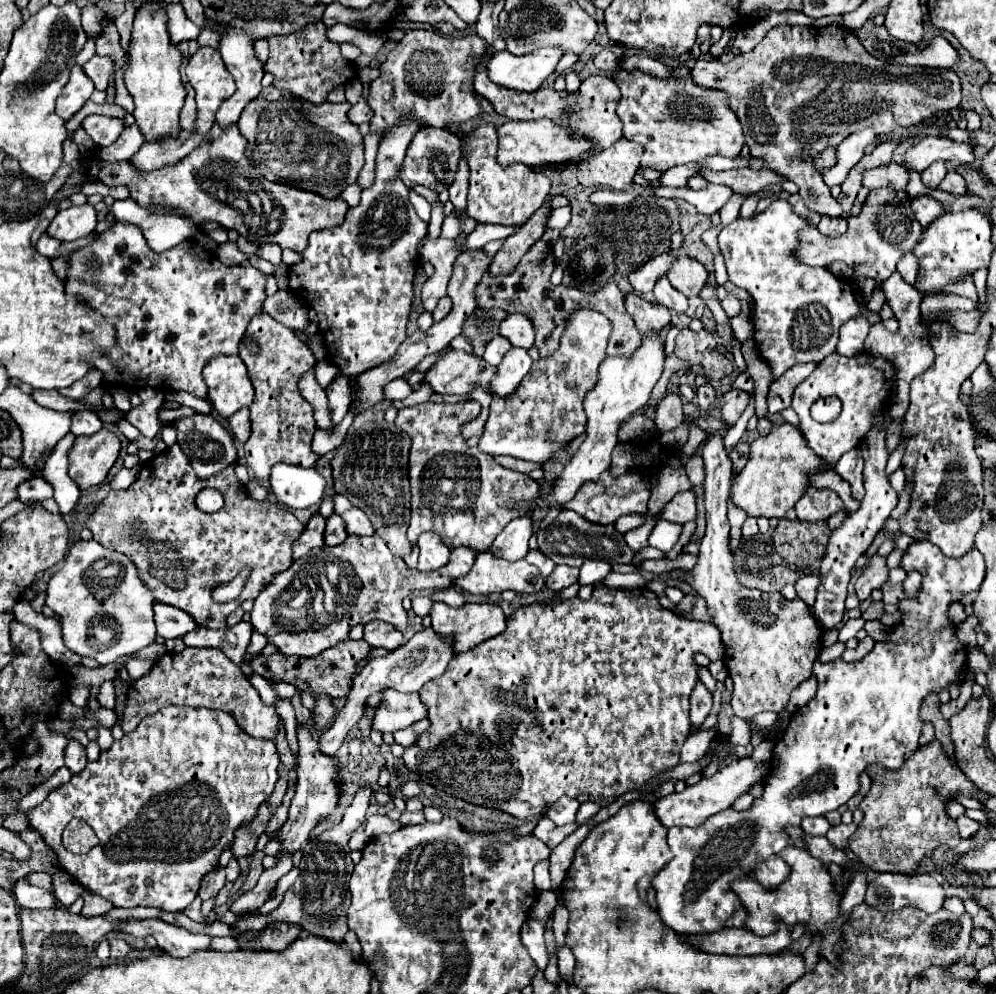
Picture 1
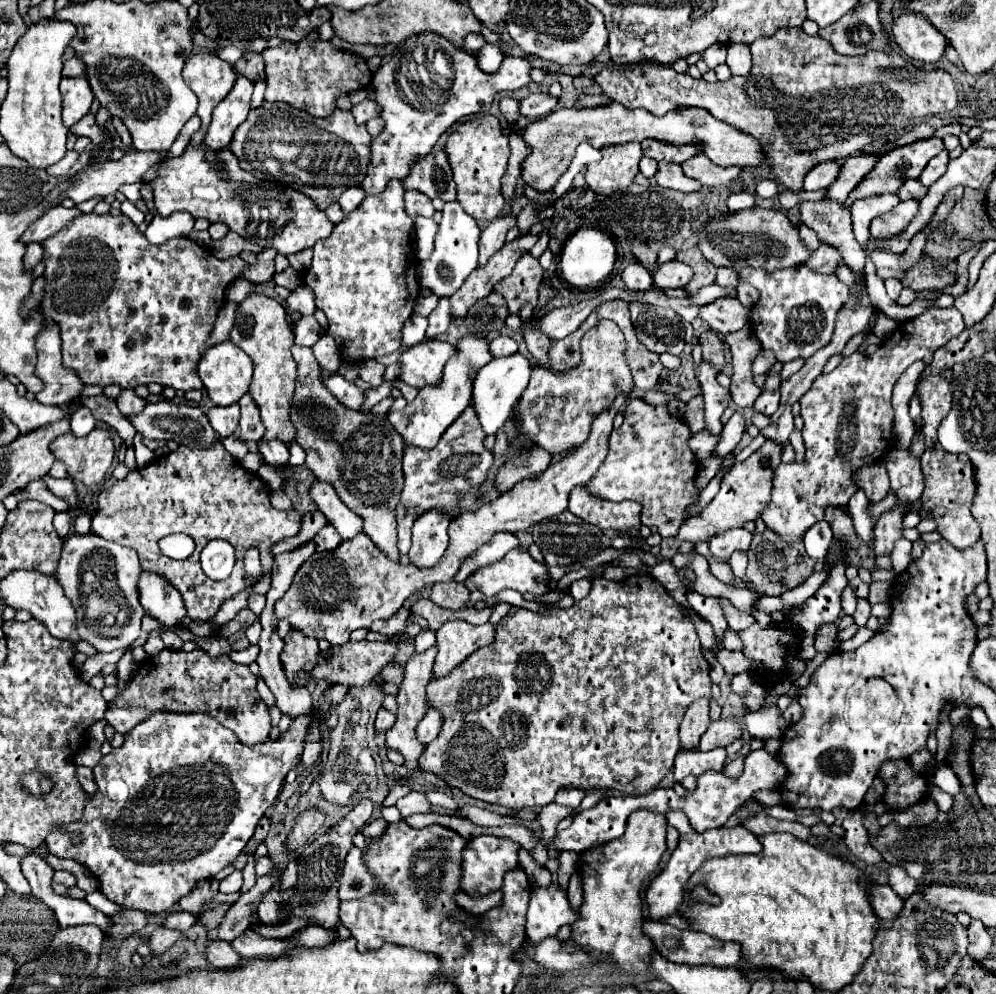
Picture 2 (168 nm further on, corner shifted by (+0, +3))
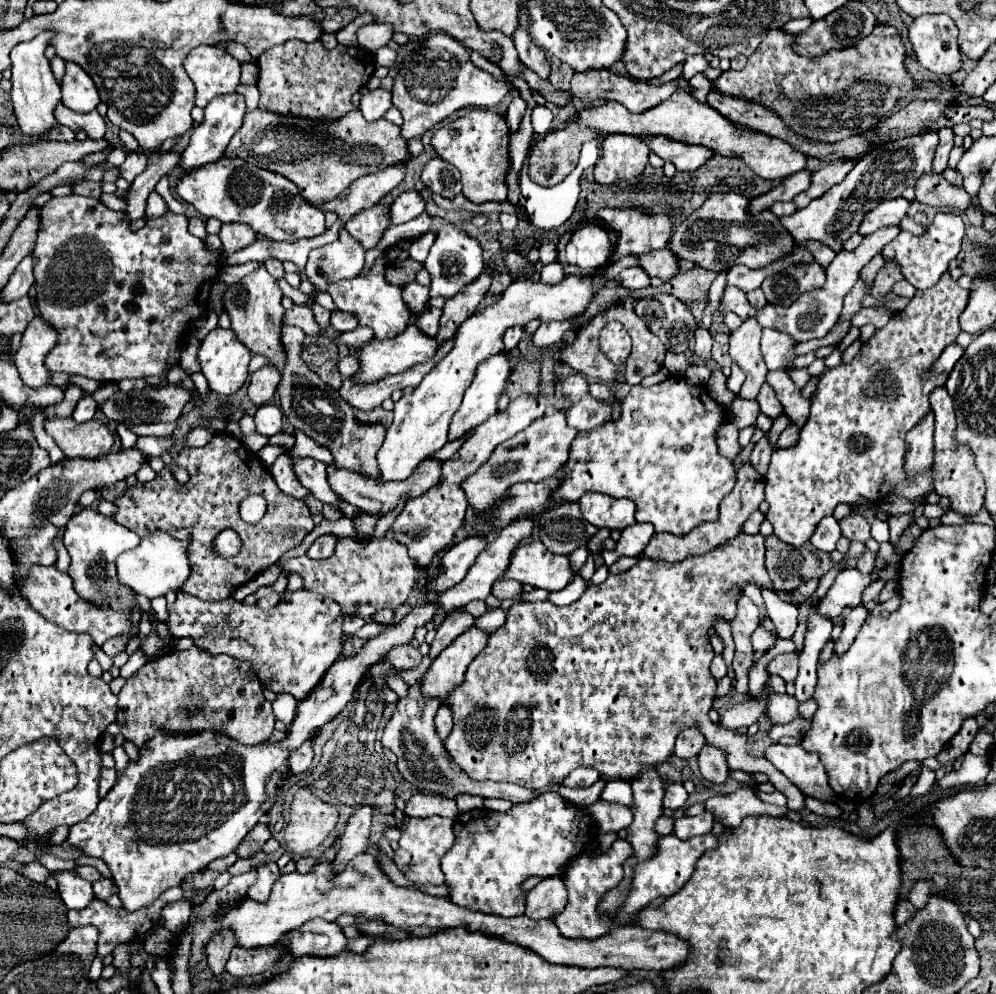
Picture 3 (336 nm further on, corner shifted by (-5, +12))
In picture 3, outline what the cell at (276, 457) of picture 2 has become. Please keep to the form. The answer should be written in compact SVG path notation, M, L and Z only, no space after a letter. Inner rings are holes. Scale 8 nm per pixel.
M265 404L265 408L257 408L255 412L255 426L261 436L275 436L281 432L283 424L283 412L275 404Z

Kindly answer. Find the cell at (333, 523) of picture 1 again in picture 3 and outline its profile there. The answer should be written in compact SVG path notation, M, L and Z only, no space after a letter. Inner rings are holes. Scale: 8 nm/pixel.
M323 534L319 536L313 546L309 548L307 556L309 558L315 558L315 560L323 560L323 558L329 558L335 550L335 544L337 544L337 536L335 534Z

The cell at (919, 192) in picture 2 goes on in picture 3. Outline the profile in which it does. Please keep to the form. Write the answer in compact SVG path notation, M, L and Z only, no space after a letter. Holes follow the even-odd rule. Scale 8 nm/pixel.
M925 174L915 184L915 200L935 206L935 208L957 208L965 210L971 204L971 196L953 184L949 184L941 174Z

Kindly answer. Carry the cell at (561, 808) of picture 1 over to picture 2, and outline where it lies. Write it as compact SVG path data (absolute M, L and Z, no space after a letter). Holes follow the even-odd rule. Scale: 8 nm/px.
M560 789L560 793L556 793L556 803L566 807L578 807L584 795L586 793L580 789Z

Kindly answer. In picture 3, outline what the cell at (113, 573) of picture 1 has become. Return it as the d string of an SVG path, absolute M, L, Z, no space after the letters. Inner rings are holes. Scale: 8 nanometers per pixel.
M83 508L81 512L73 514L73 518L67 522L63 542L71 556L69 576L73 578L75 590L79 592L79 596L83 600L87 600L95 606L107 604L111 608L121 608L121 612L131 612L135 608L137 592L119 582L117 562L115 562L121 552L137 548L141 538L135 532L113 522L109 516L103 516L93 508Z

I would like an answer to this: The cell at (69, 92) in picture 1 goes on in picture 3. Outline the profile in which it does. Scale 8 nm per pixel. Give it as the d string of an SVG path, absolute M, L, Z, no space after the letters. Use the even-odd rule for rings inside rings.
M67 62L67 72L61 80L63 90L63 104L79 114L91 112L99 104L99 94L85 70L81 70L77 64Z

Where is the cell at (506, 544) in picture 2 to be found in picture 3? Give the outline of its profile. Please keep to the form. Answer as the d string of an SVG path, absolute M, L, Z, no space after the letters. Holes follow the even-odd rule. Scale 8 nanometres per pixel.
M471 536L471 538L457 542L455 546L451 546L443 554L443 560L439 566L439 576L433 584L433 588L437 592L445 592L447 588L459 584L465 578L465 574L469 572L477 554L481 554L485 550L485 544L487 544L485 536Z

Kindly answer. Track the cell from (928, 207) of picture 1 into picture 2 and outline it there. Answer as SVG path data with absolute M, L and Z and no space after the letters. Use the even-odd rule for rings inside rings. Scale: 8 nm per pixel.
M910 199L910 201L898 203L892 211L888 211L888 213L878 215L878 217L872 219L872 223L870 223L870 235L874 239L884 239L884 237L900 233L912 221L912 217L916 215L916 211L918 211L918 201Z

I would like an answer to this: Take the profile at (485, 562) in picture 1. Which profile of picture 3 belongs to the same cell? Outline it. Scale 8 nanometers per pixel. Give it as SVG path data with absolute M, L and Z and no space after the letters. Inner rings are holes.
M531 542L515 548L503 578L513 578L521 584L553 592L563 590L573 580L573 572L567 556L551 554L541 542Z

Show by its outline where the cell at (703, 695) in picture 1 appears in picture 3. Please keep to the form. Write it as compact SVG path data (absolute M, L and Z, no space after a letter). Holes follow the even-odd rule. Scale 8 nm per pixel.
M691 726L691 728L683 728L677 736L677 744L675 744L675 756L679 758L691 758L697 756L699 750L705 746L705 736L701 734L699 728Z

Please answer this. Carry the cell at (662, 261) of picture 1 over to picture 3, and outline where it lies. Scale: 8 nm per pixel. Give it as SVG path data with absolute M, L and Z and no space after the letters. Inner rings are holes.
M635 266L635 268L625 268L625 270L617 276L617 280L621 282L623 288L641 290L641 288L647 288L647 286L649 286L649 280L651 280L651 278L645 274L643 268Z

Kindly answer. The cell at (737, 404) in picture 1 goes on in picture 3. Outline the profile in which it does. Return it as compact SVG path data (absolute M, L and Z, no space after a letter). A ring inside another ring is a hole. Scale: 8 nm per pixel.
M749 316L747 320L743 320L739 330L731 332L731 340L729 340L729 356L747 374L747 380L739 392L739 396L747 400L757 398L765 382L765 376L769 372L759 350L761 330L763 328L759 326L759 322L753 316Z

